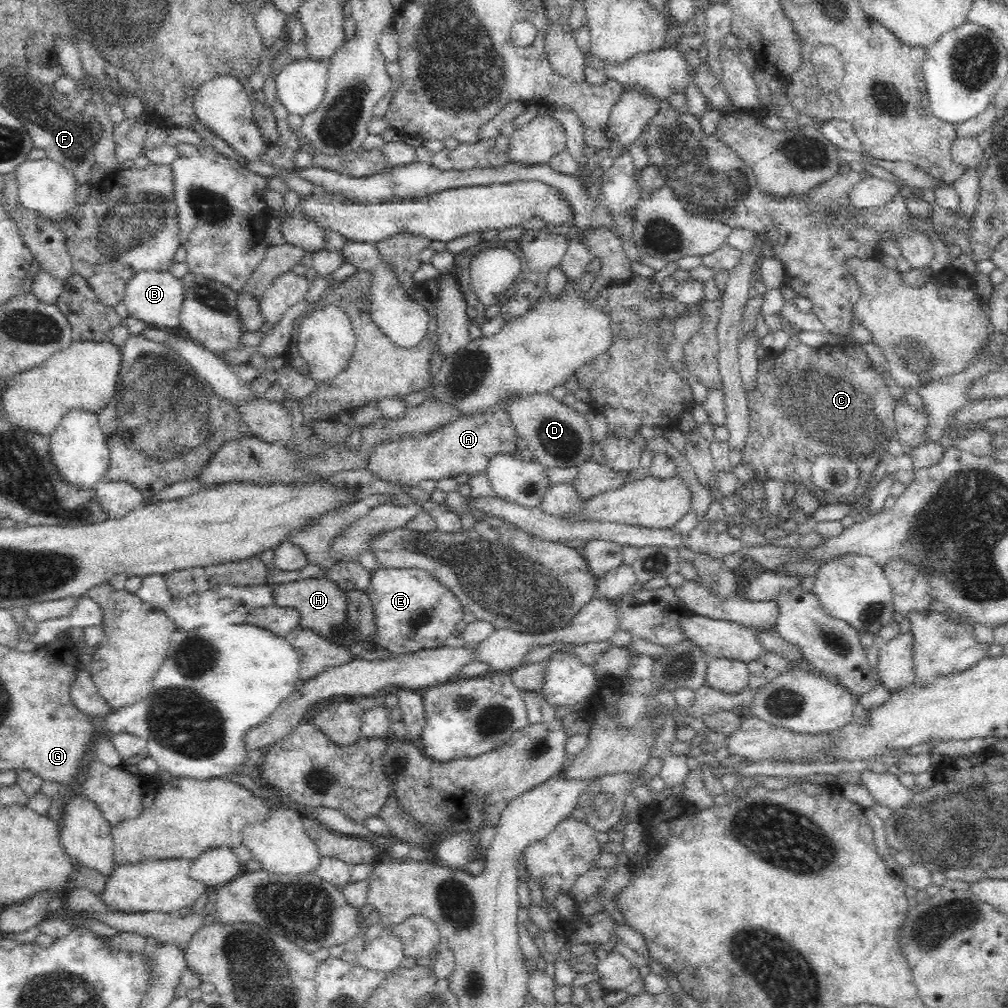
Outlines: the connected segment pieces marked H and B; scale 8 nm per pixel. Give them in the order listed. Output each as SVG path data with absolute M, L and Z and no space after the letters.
M308 578L289 583L276 584L273 589L273 604L280 608L293 608L298 611L299 625L302 628L314 629L322 636L330 637L330 640L338 641L350 648L352 644L359 644L355 639L352 626L349 626L345 615L345 596L339 583L327 580L326 578Z
M169 270L166 272L138 272L128 280L123 294L123 303L128 310L128 316L141 320L150 327L170 331L178 329L184 300L184 281L172 275Z

